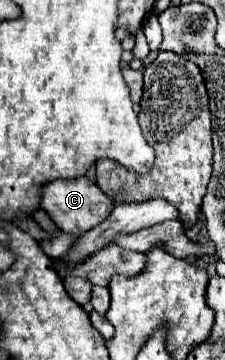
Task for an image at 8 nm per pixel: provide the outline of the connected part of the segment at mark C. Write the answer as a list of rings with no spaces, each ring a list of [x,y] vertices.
[[[78,176],[74,180],[60,178],[46,182],[40,192],[40,208],[48,212],[48,216],[60,230],[80,236],[82,232],[98,226],[110,214],[110,208],[114,208],[114,204],[108,196],[104,196],[104,192],[98,188],[96,182],[92,182],[86,176]]]

